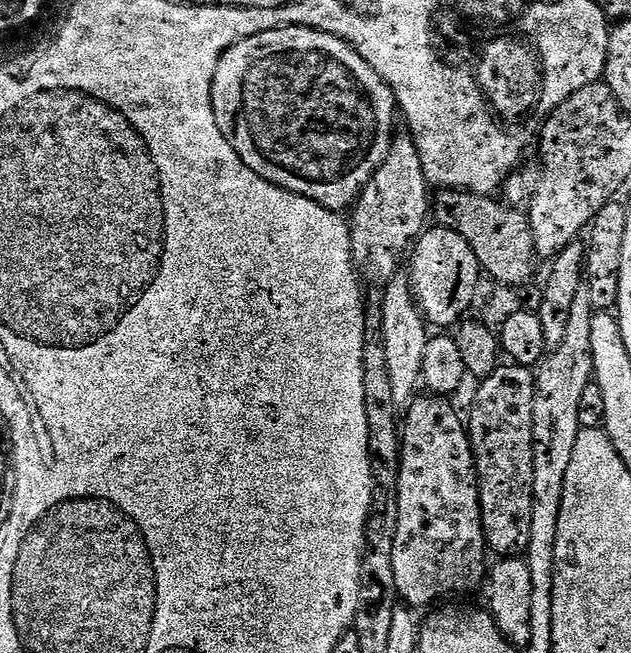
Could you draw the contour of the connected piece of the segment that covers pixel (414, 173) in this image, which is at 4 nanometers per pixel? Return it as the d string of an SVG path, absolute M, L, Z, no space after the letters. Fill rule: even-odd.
M397 135L393 139L382 166L378 166L378 170L370 178L370 182L364 187L360 199L356 201L350 212L352 263L356 265L359 275L367 283L369 280L372 284L380 284L379 286L387 286L401 271L400 259L403 256L405 259L406 253L415 245L420 233L425 231L429 223L428 218L430 220L430 196L428 200L430 185L422 170L422 158L411 135L403 135Z

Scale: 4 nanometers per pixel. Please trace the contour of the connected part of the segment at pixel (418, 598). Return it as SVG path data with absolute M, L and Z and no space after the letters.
M420 394L413 399L412 403L408 405L406 409L406 415L402 420L402 447L400 450L400 477L397 482L397 504L398 504L398 516L397 516L397 532L396 532L396 541L394 542L393 548L393 564L394 564L394 582L396 583L396 595L399 597L401 601L407 607L413 610L421 610L420 608L428 608L431 609L433 606L431 604L436 604L439 600L444 600L447 596L464 596L467 592L472 592L476 587L479 586L480 583L482 585L485 583L486 577L489 575L490 571L490 560L487 560L484 557L484 552L487 553L489 551L488 542L484 539L484 523L482 522L482 518L480 517L480 487L478 486L478 478L476 477L476 460L472 456L472 444L468 441L468 429L466 427L465 421L462 419L462 416L459 416L456 413L456 408L452 405L453 401L451 399L437 396L435 394Z

